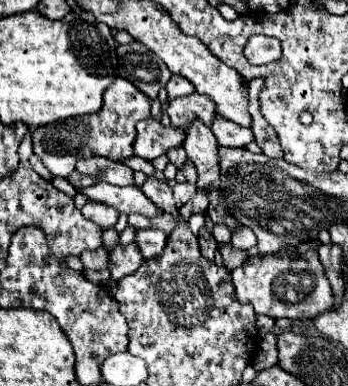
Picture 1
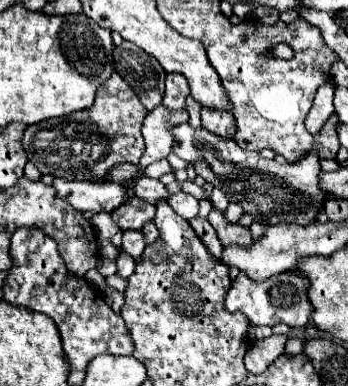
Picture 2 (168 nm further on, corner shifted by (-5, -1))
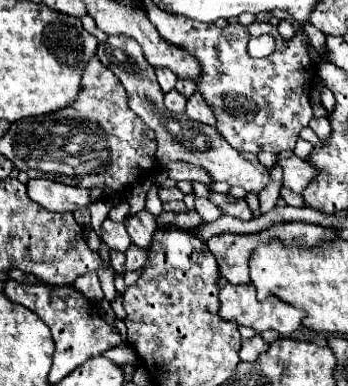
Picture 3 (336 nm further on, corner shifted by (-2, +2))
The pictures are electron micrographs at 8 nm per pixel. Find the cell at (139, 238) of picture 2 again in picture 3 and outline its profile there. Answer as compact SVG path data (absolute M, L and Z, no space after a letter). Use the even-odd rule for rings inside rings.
M105 219L101 225L101 241L107 243L109 249L117 249L117 251L127 251L131 245L131 239L129 239L125 225L115 223L111 219Z

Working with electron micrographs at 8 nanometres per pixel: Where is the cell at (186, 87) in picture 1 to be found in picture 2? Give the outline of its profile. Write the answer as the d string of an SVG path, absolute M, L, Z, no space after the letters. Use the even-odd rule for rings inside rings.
M166 74L166 92L164 106L166 108L186 108L186 98L190 96L188 82L182 74Z

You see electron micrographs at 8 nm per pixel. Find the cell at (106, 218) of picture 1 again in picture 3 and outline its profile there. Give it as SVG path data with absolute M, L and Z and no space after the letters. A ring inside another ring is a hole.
M141 211L141 213L137 213L135 217L125 219L123 225L127 227L133 245L143 247L143 249L149 249L151 237L153 237L153 233L155 233L155 229L157 229L155 217L153 217L149 211Z

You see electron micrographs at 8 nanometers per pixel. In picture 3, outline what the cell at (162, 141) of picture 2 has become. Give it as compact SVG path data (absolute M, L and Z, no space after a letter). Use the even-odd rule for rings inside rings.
M175 89L165 93L165 107L169 111L173 111L173 113L183 113L185 111L185 101L187 99L179 91L175 91Z

